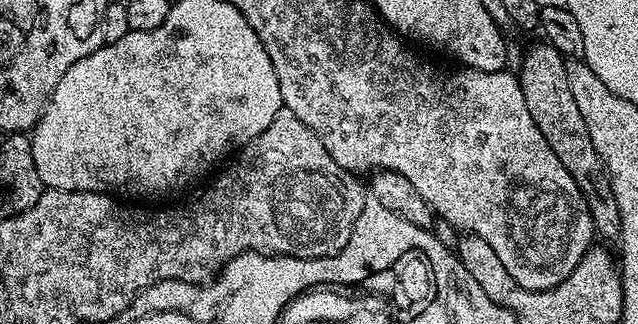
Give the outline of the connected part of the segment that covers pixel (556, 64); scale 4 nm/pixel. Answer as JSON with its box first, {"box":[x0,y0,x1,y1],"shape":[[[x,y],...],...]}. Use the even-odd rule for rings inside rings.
{"box":[519,41,621,240],"shape":[[[538,41],[521,59],[519,82],[523,89],[523,101],[547,145],[555,149],[555,157],[563,161],[563,167],[575,177],[581,187],[583,197],[589,206],[593,218],[593,230],[598,236],[616,240],[621,234],[621,218],[619,205],[615,201],[612,189],[609,188],[609,176],[605,173],[595,144],[591,142],[591,133],[587,133],[587,121],[583,121],[583,113],[579,113],[579,105],[575,105],[575,97],[571,93],[571,81],[567,81],[565,56],[558,53],[550,43]]]}

